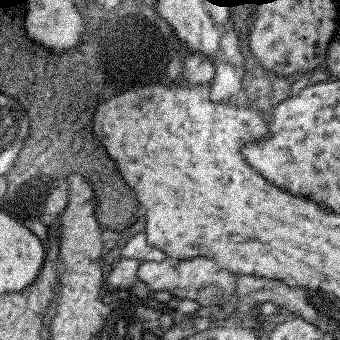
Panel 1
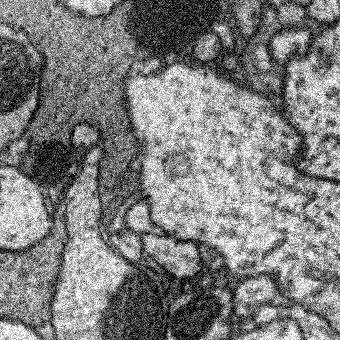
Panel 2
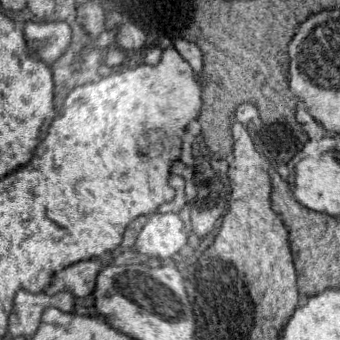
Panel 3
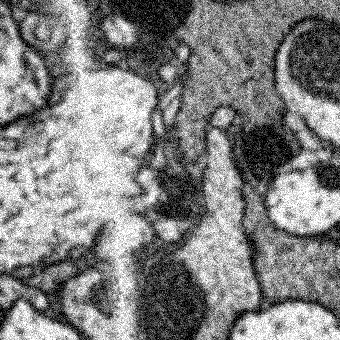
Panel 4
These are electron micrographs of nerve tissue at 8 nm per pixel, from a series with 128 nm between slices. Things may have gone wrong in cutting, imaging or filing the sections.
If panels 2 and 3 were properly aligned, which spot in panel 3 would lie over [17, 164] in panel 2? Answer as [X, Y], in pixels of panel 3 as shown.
[317, 139]

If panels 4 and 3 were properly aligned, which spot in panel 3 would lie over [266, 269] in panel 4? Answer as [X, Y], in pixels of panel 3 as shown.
[298, 252]

